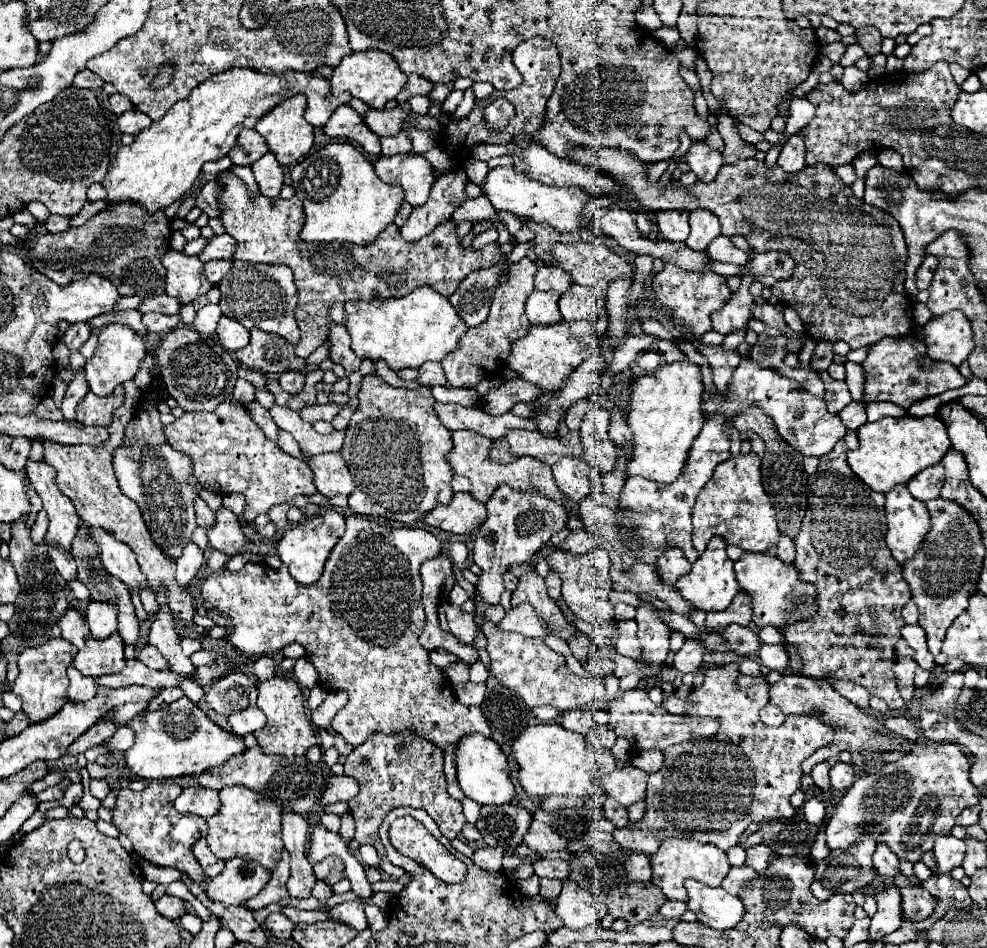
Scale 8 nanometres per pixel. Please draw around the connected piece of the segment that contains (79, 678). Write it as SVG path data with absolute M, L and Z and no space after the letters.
M74 664L68 666L68 678L70 678L70 688L68 688L68 696L74 702L84 702L96 696L98 684L94 684L94 678L88 678L84 674L80 674Z

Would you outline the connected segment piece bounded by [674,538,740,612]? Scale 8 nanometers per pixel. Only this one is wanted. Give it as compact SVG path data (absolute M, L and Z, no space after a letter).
M714 538L714 540L710 540L710 544L702 552L702 556L692 564L692 570L688 572L688 576L678 580L678 584L674 584L674 588L690 604L690 608L704 610L704 612L726 610L730 606L732 598L740 590L732 566L734 566L734 562L728 560L728 556L726 556L726 544L722 544L722 540L718 540L718 538Z

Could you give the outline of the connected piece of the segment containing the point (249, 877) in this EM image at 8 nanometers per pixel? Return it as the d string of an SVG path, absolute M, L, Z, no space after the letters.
M230 858L224 872L208 880L206 894L226 906L246 904L266 886L270 876L270 870L250 858Z

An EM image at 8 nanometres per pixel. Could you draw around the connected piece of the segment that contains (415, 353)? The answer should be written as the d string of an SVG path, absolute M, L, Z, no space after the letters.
M416 288L410 296L404 298L390 298L390 300L372 300L372 302L346 302L346 330L352 340L352 350L358 354L358 358L370 358L372 362L384 360L392 370L402 368L420 368L428 360L440 362L446 354L454 352L458 348L458 340L462 332L466 332L466 324L462 324L462 318L454 312L448 298L438 296L432 288Z

